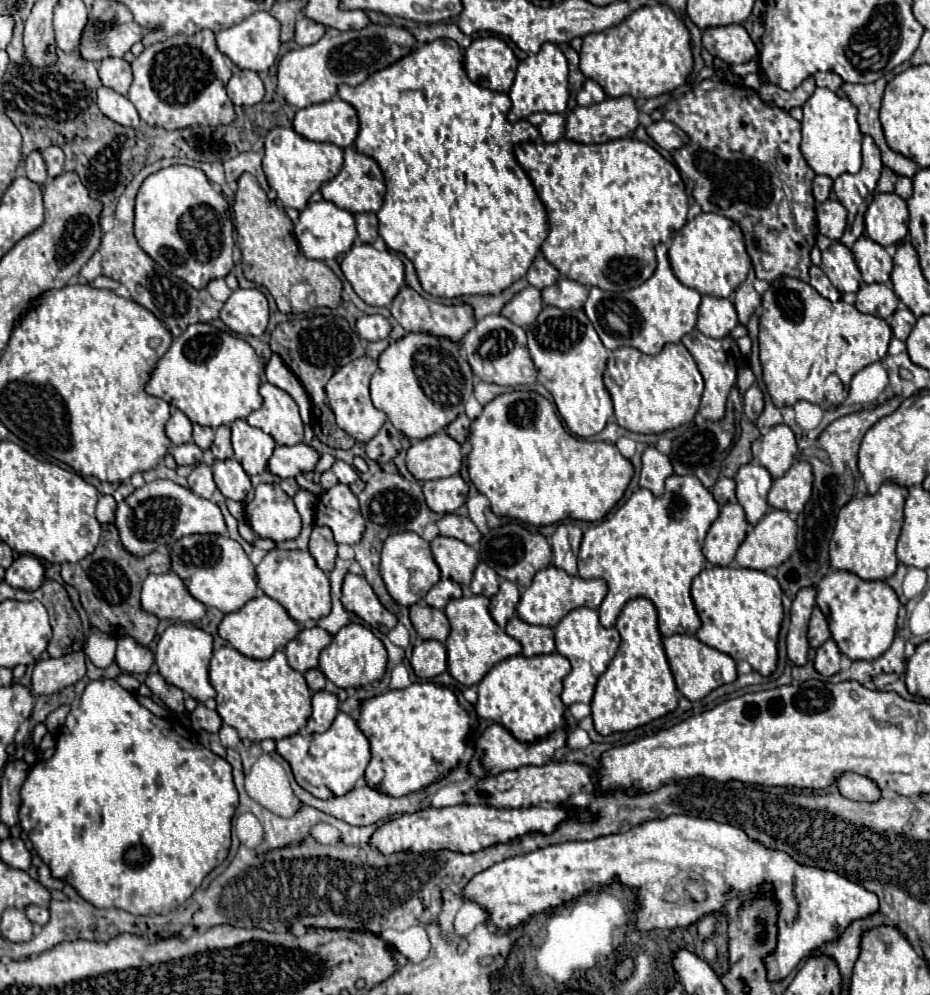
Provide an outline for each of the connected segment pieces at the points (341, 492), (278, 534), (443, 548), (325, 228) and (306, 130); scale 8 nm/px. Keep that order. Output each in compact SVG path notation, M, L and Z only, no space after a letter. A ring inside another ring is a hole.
M336 484L318 498L315 524L328 526L338 544L356 544L364 532L358 500L346 484Z
M258 484L256 486L254 500L246 506L246 520L258 538L270 538L274 542L294 540L298 538L302 530L300 514L294 506L294 500L278 484Z
M436 536L430 542L432 556L442 572L442 578L454 580L460 586L468 586L474 576L474 568L478 564L478 554L472 546L456 540Z
M328 200L308 202L308 206L300 212L298 222L294 224L294 236L306 258L314 258L314 260L336 258L338 254L344 254L356 240L354 216L348 210L342 210Z
M338 96L298 110L292 122L294 130L304 138L314 142L332 142L338 148L348 148L354 144L358 124L356 110Z

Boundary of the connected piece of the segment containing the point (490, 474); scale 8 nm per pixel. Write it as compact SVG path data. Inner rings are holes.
M516 390L496 396L488 402L482 414L472 422L468 442L472 446L468 454L468 474L478 492L482 492L496 516L516 518L532 526L548 526L560 520L602 520L624 496L628 482L634 474L630 460L626 460L614 444L590 442L572 436L564 430L556 408L538 392Z

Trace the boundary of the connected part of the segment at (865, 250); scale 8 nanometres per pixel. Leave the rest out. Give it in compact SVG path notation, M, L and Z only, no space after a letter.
M860 236L852 246L854 260L862 272L862 280L866 284L872 282L888 282L892 272L892 258L884 246L876 244L868 236Z

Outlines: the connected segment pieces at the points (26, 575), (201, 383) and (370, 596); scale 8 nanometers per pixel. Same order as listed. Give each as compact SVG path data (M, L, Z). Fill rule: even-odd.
M28 554L18 556L14 564L6 570L6 582L16 590L34 592L44 584L44 580L46 580L46 568L38 558Z
M212 324L188 326L158 362L146 392L182 410L192 424L216 430L238 418L248 418L262 406L260 386L262 364L254 348L242 338L220 332Z
M348 574L344 578L342 604L346 610L358 614L368 626L372 626L382 634L388 634L398 624L398 618L380 604L380 600L376 598L374 590L364 580L364 576Z

